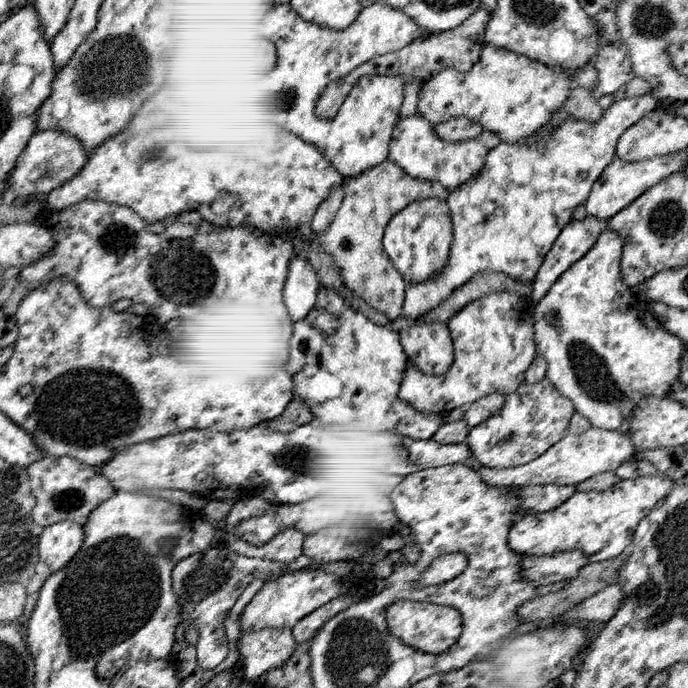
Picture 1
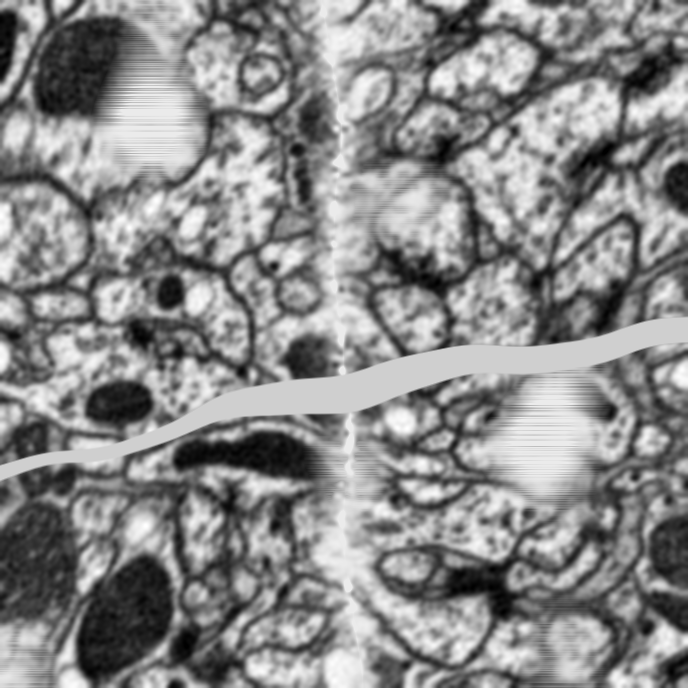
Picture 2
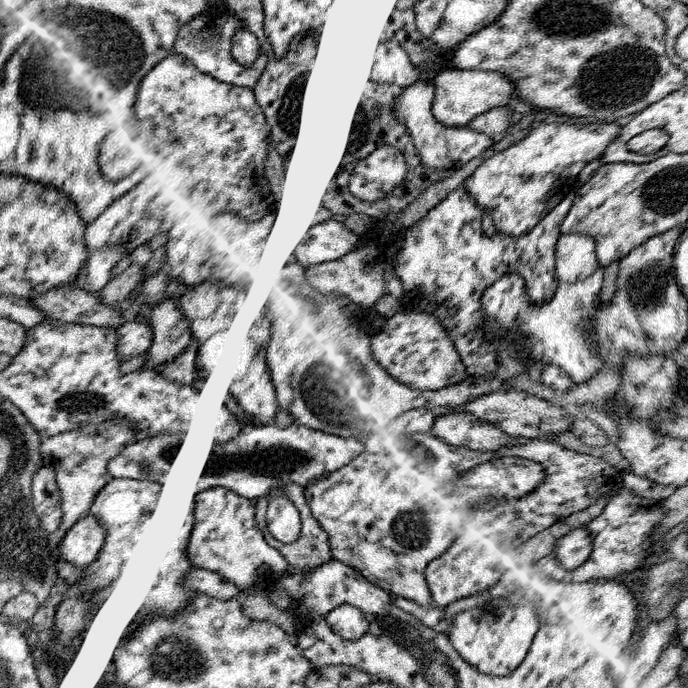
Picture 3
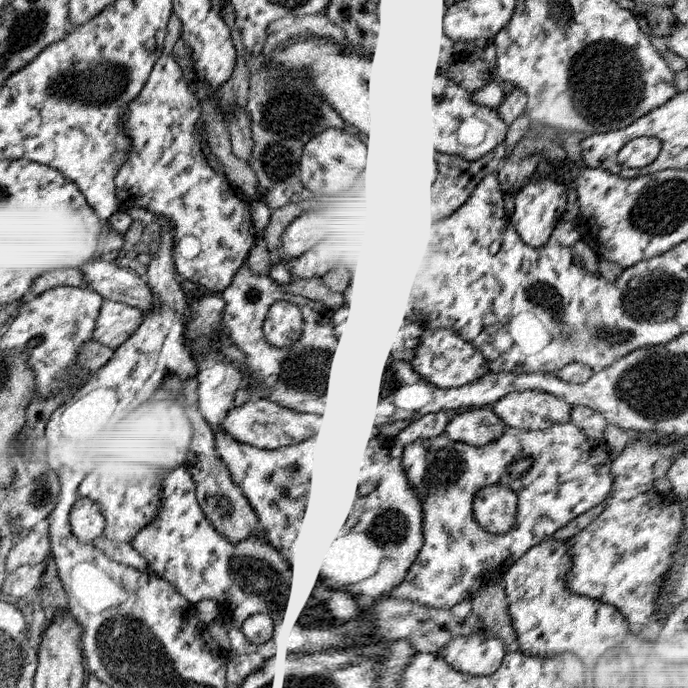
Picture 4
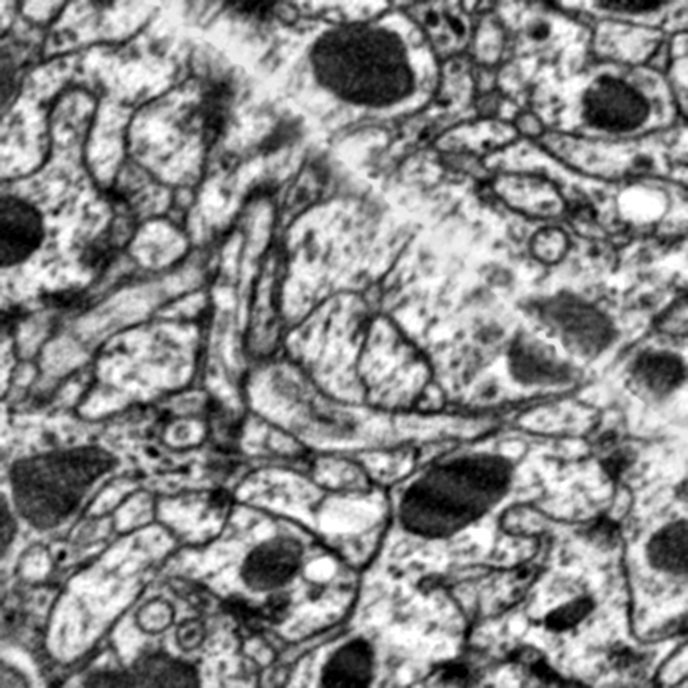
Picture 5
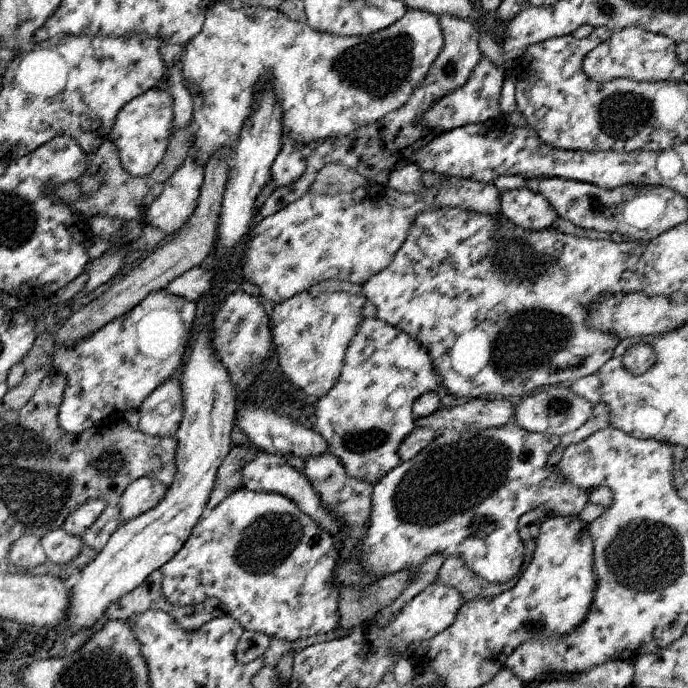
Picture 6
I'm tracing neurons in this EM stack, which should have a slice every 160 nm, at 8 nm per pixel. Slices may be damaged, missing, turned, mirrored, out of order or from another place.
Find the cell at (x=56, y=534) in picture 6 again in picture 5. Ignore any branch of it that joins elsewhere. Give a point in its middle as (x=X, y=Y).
(x=64, y=555)

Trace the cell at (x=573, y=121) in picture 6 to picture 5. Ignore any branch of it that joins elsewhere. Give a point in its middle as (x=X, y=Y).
(x=547, y=69)

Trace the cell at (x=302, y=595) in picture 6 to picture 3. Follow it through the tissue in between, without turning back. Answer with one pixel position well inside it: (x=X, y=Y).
(x=402, y=650)

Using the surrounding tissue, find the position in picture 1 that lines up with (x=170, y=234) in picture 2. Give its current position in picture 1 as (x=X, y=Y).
(x=194, y=218)

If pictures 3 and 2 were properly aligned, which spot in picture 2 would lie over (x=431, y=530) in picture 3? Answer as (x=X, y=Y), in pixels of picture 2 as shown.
(x=403, y=529)

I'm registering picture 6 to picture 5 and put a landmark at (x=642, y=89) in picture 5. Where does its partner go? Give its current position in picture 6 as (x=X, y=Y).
(x=651, y=95)

